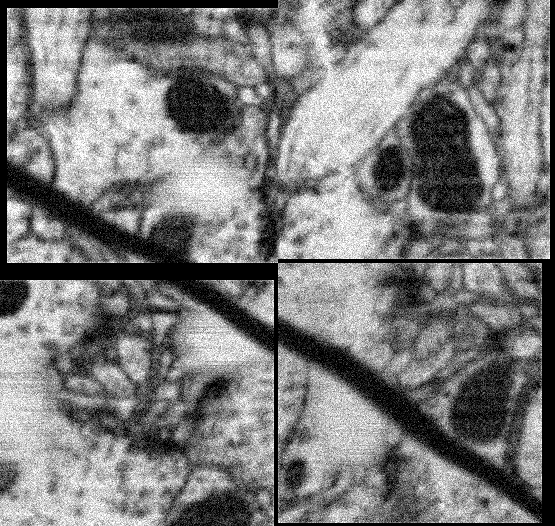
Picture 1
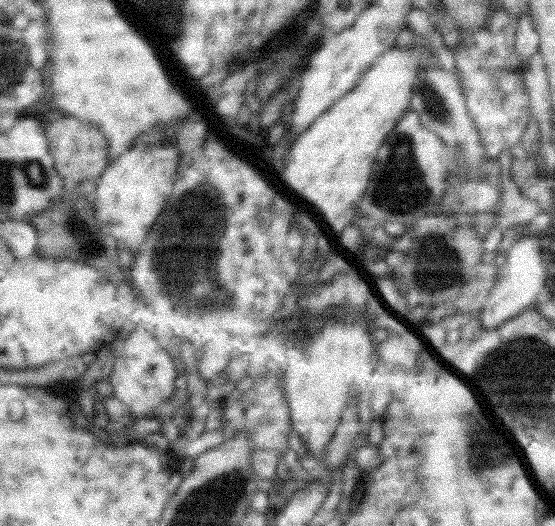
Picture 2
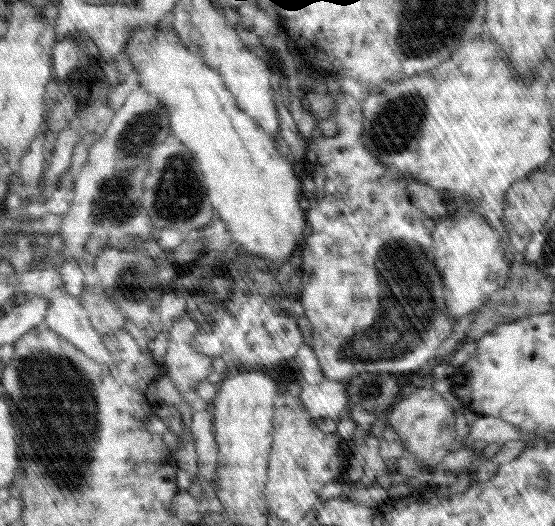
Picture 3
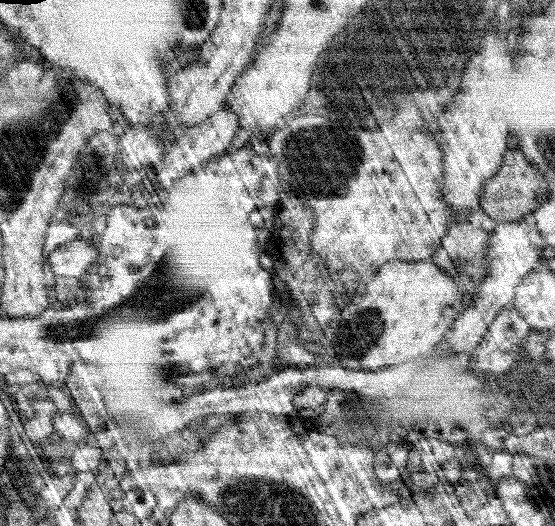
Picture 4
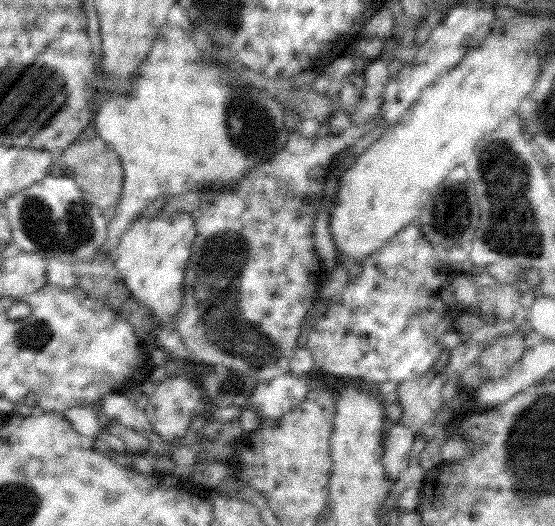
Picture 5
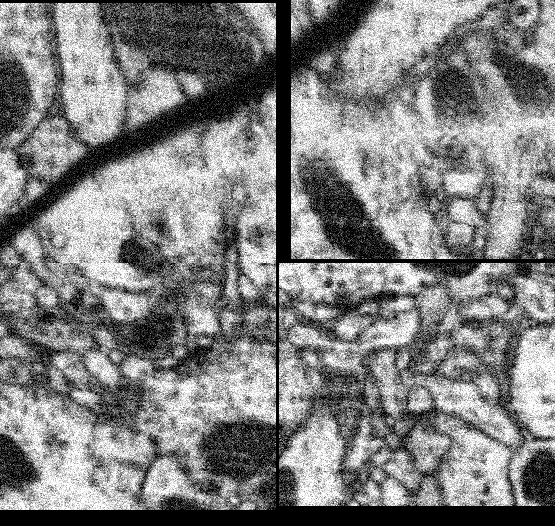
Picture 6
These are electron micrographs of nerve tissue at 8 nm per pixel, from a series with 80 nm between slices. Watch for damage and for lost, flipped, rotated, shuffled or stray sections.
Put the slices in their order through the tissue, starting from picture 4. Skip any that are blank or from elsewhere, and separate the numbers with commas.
4, 6, 1, 5, 3, 2

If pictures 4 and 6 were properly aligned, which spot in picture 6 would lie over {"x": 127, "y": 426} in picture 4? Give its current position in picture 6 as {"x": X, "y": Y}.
{"x": 385, "y": 360}

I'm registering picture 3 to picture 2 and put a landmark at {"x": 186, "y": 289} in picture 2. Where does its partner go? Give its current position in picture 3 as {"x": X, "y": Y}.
{"x": 408, "y": 338}

